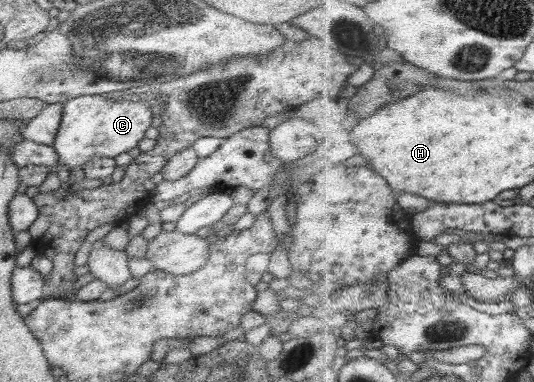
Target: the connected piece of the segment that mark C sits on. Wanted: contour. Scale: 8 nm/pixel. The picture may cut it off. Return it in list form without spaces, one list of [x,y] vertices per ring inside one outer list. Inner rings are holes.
[[[98,94],[82,95],[66,101],[63,105],[61,127],[55,143],[51,145],[58,154],[58,165],[53,169],[54,172],[62,167],[67,167],[69,171],[74,167],[83,168],[94,158],[115,158],[134,149],[146,138],[145,132],[152,125],[154,117],[145,97],[134,98],[128,102],[118,98],[104,98]]]

